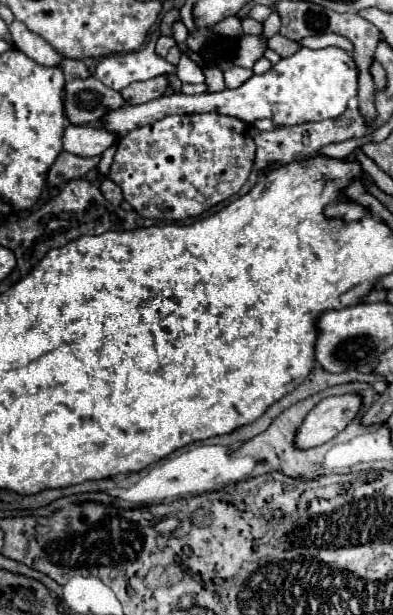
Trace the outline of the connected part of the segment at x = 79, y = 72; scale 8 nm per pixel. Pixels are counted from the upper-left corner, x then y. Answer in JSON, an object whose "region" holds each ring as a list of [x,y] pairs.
{"region":[[[63,57],[61,63],[59,63],[63,75],[67,81],[73,81],[73,79],[83,79],[83,77],[89,77],[89,69],[79,61],[79,59],[67,59]]]}

